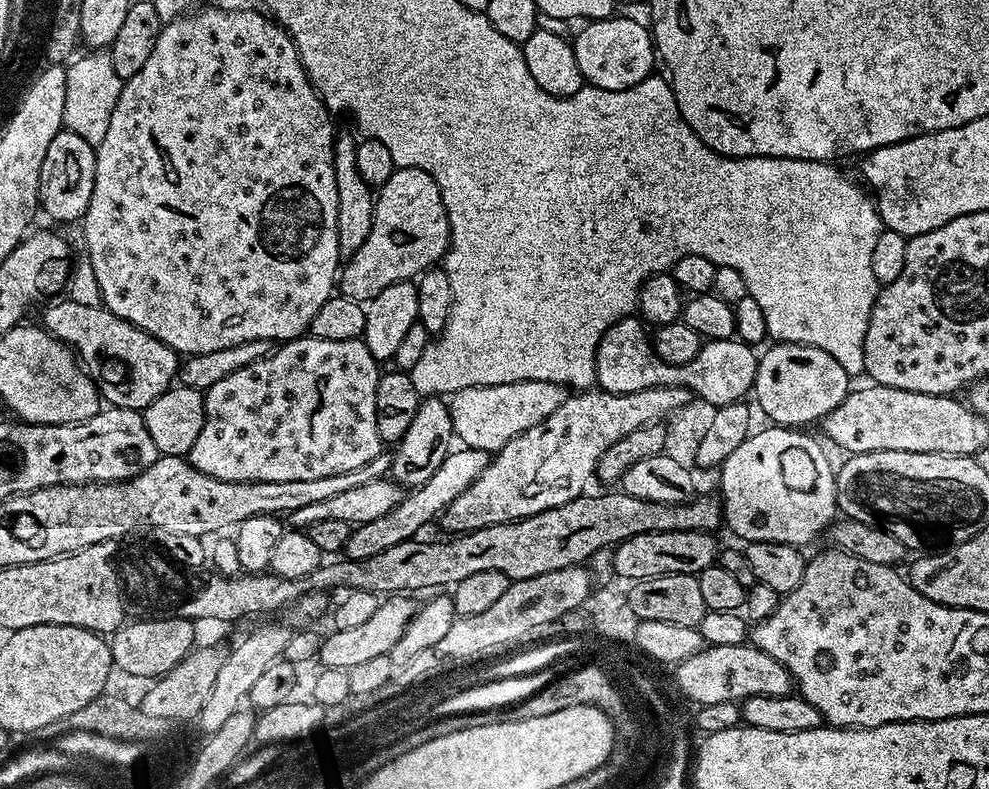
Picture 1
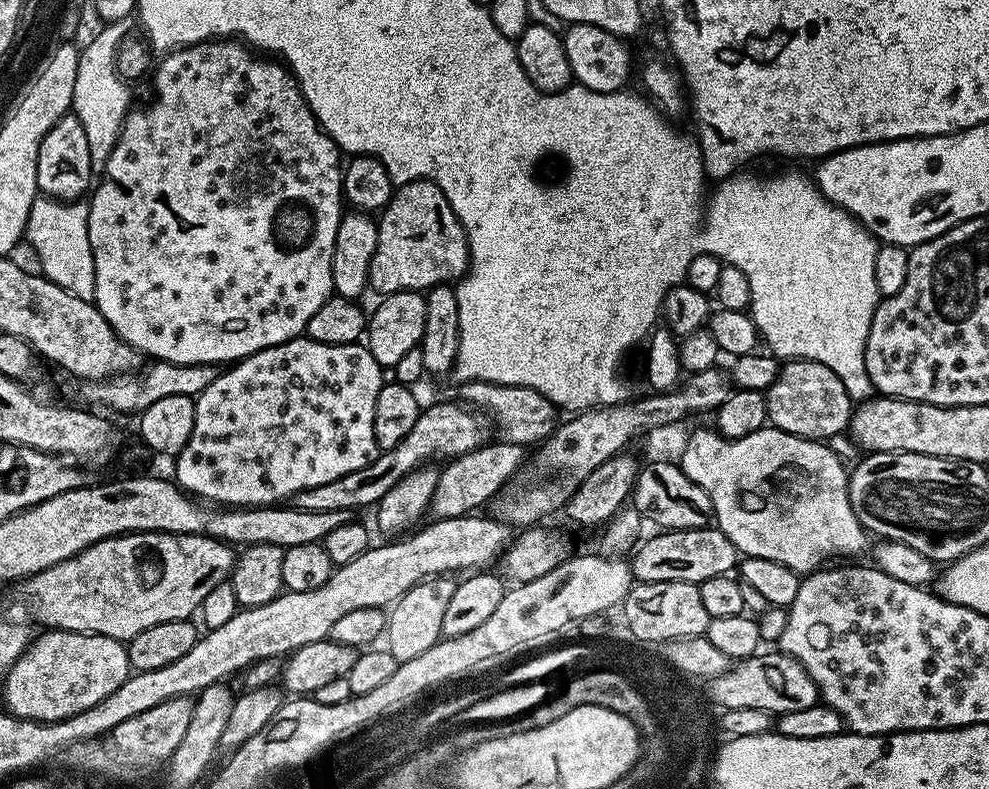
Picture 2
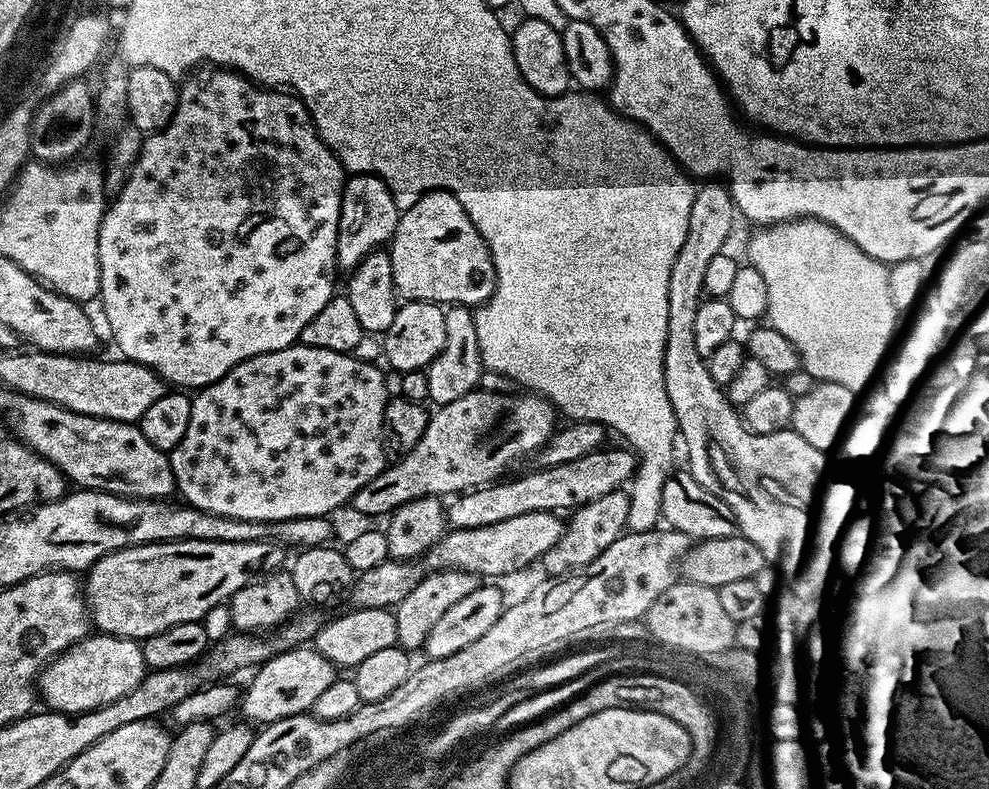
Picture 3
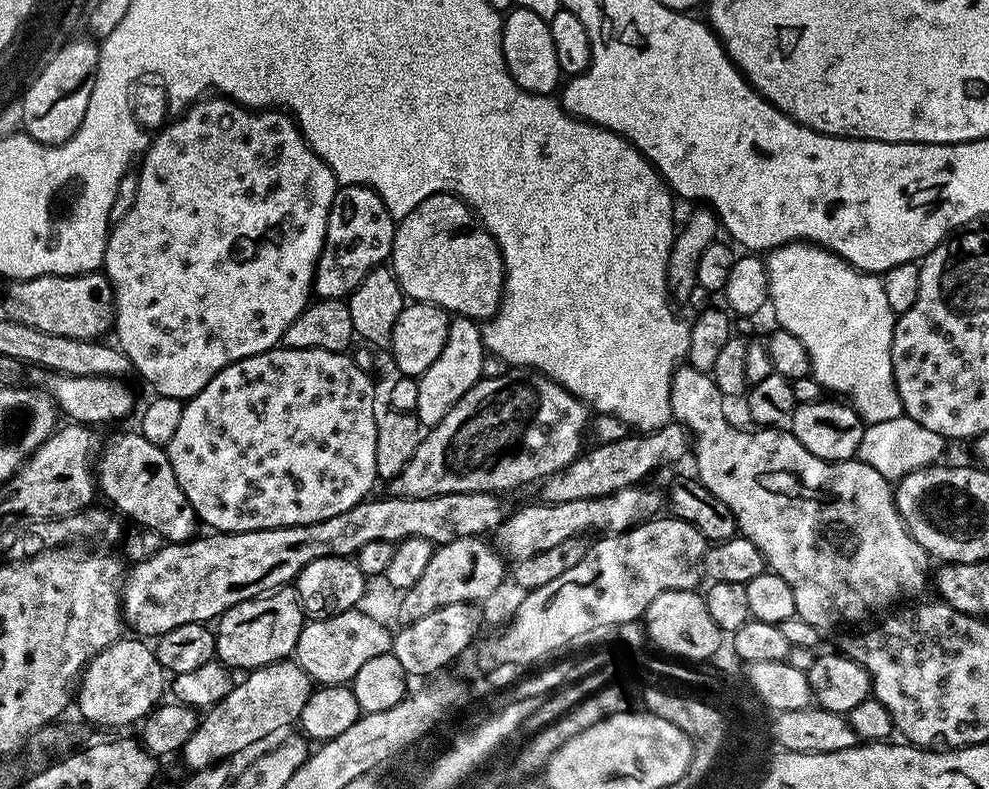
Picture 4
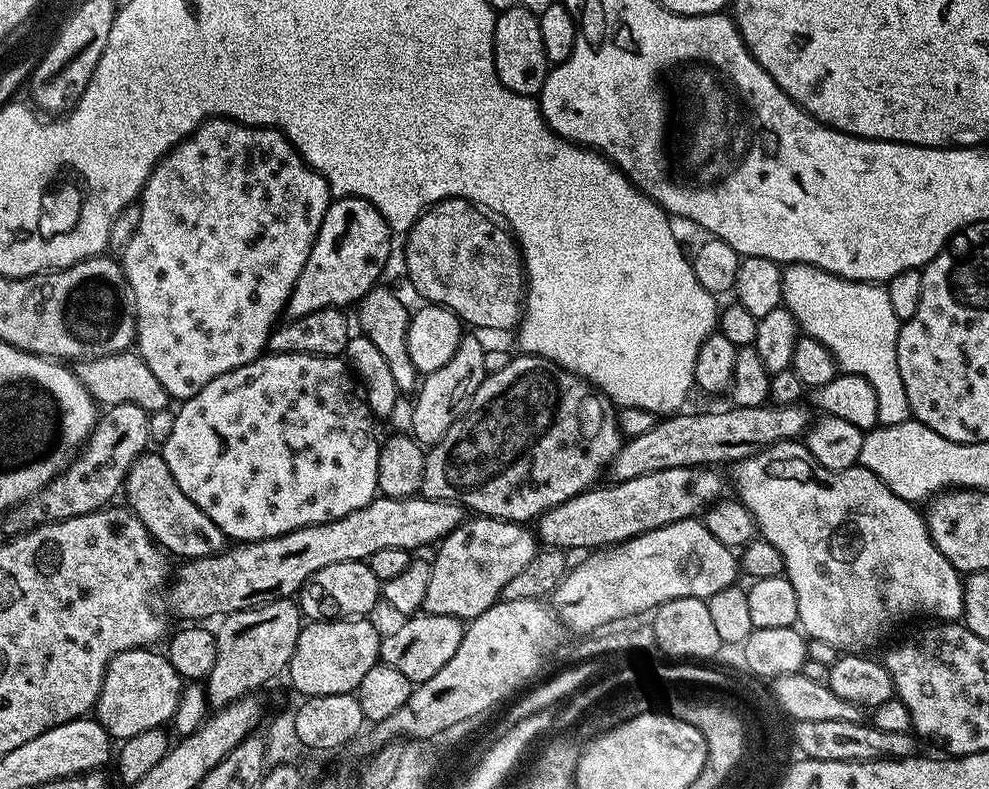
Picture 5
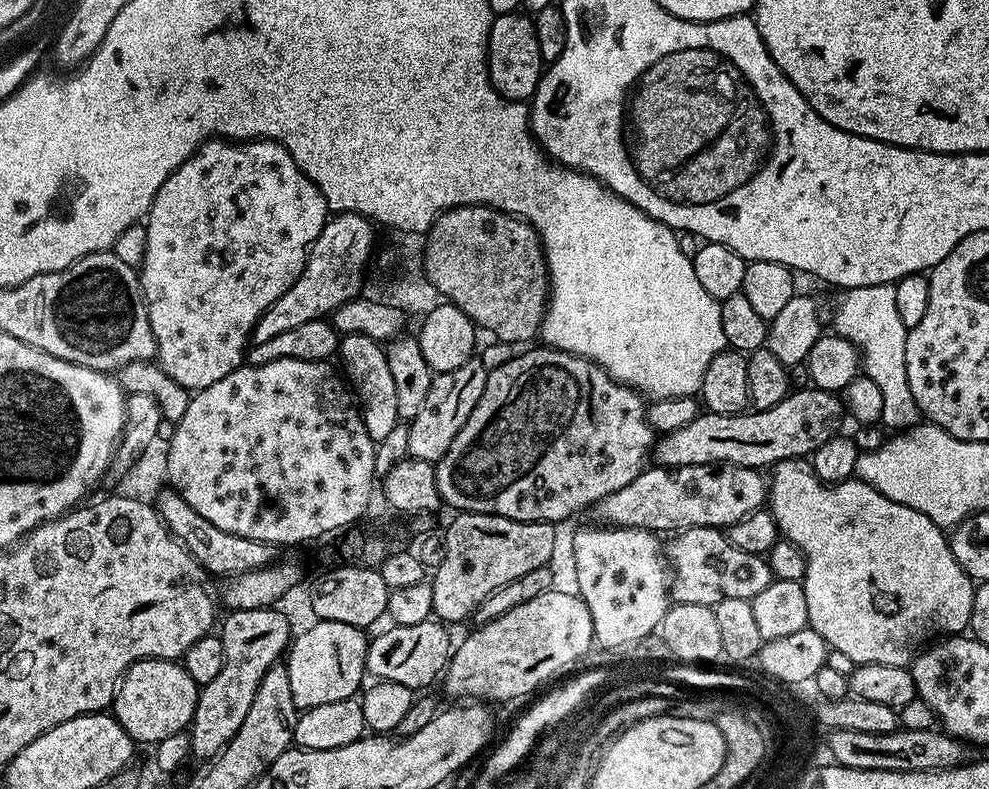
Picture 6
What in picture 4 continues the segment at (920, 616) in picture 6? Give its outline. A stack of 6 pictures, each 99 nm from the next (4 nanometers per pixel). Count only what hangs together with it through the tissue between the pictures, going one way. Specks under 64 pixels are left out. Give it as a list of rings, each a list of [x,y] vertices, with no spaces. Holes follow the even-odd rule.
[[[681,366],[672,375],[672,385],[670,386],[672,420],[677,424],[684,425],[688,430],[691,440],[690,452],[693,457],[696,455],[697,473],[695,472],[695,475],[700,483],[706,486],[706,490],[710,490],[710,494],[714,494],[714,498],[722,498],[722,502],[726,502],[726,506],[730,506],[730,510],[734,510],[739,535],[754,542],[754,546],[758,546],[758,550],[762,550],[765,565],[776,575],[782,577],[794,590],[794,606],[797,617],[821,630],[836,628],[839,624],[856,624],[859,620],[866,619],[871,612],[881,611],[880,613],[883,613],[901,602],[911,601],[916,598],[911,598],[911,596],[918,595],[927,584],[929,587],[930,568],[928,572],[928,563],[930,563],[930,557],[928,552],[922,546],[918,546],[918,542],[914,542],[914,538],[909,534],[904,520],[896,509],[893,485],[882,474],[878,474],[878,470],[874,470],[874,466],[866,466],[858,458],[850,460],[818,458],[814,454],[810,454],[810,450],[806,450],[806,446],[802,446],[802,442],[798,442],[798,438],[793,436],[791,431],[781,430],[779,427],[761,427],[759,430],[752,430],[756,432],[743,432],[742,429],[728,424],[727,418],[724,417],[724,404],[726,404],[726,398],[718,390],[718,386],[713,382],[709,373]]]

